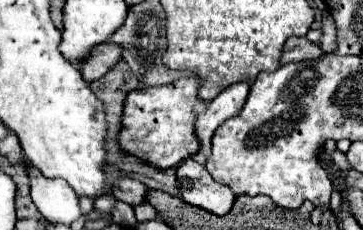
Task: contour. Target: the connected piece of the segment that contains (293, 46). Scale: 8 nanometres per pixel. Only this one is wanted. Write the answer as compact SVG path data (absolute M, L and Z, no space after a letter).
M291 36L289 42L285 44L281 62L299 62L299 60L307 60L307 58L319 58L323 54L321 46L315 42L309 42L305 36Z

